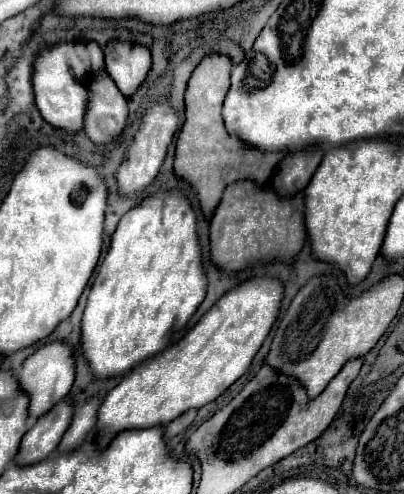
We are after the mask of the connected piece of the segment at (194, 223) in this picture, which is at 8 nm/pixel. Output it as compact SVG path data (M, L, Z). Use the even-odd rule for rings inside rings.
M158 190L128 210L112 234L108 256L102 260L82 318L82 346L98 378L118 376L158 354L172 342L172 334L186 326L206 296L208 276L198 240L198 216L180 190Z

